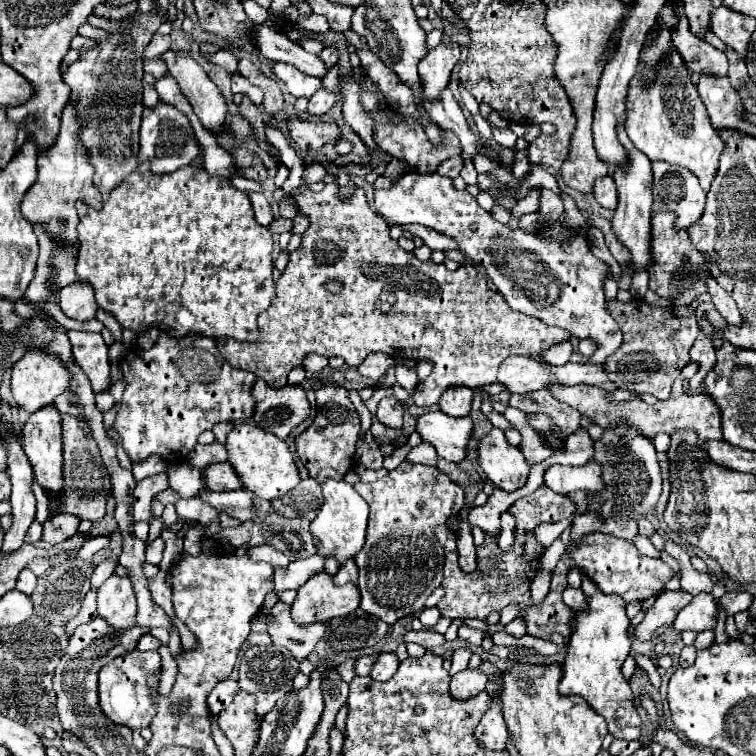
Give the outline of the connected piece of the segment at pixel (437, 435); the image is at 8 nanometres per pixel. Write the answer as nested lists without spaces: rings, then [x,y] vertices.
[[[435,410],[419,416],[415,430],[421,434],[423,442],[435,446],[441,458],[459,464],[467,456],[467,446],[473,436],[473,418],[451,418],[441,410]]]

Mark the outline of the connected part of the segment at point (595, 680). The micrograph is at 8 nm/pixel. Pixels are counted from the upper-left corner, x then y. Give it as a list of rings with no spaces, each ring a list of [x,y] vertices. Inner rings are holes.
[[[585,574],[581,590],[587,598],[587,610],[575,610],[575,616],[571,620],[571,638],[567,644],[559,692],[565,696],[583,696],[595,712],[603,714],[609,724],[609,734],[613,734],[613,738],[639,740],[641,716],[637,712],[633,692],[621,674],[621,666],[631,650],[631,622],[625,612],[625,602],[617,594],[601,594],[601,590],[595,590],[595,584]]]

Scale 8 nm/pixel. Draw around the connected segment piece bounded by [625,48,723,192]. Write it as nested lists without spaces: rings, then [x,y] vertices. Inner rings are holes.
[[[677,48],[675,54],[671,54],[671,58],[667,60],[661,58],[659,62],[643,62],[639,66],[629,84],[625,130],[629,140],[649,160],[665,160],[671,164],[687,166],[695,176],[699,176],[703,190],[709,190],[709,184],[715,178],[719,166],[723,142],[707,118],[707,110],[699,98],[697,88],[691,82],[691,72],[685,66],[685,60],[681,58]],[[647,70],[655,70],[655,78],[649,84],[645,84],[643,78],[643,72]]]

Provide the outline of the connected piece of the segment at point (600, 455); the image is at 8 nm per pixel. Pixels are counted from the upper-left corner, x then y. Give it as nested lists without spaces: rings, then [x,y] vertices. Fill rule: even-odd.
[[[603,430],[603,436],[593,442],[593,458],[601,466],[601,478],[605,488],[599,492],[587,492],[587,510],[577,514],[571,524],[571,542],[579,544],[587,534],[601,532],[615,538],[635,542],[639,536],[637,522],[655,512],[661,496],[661,474],[655,456],[653,442],[631,434],[631,430]]]

